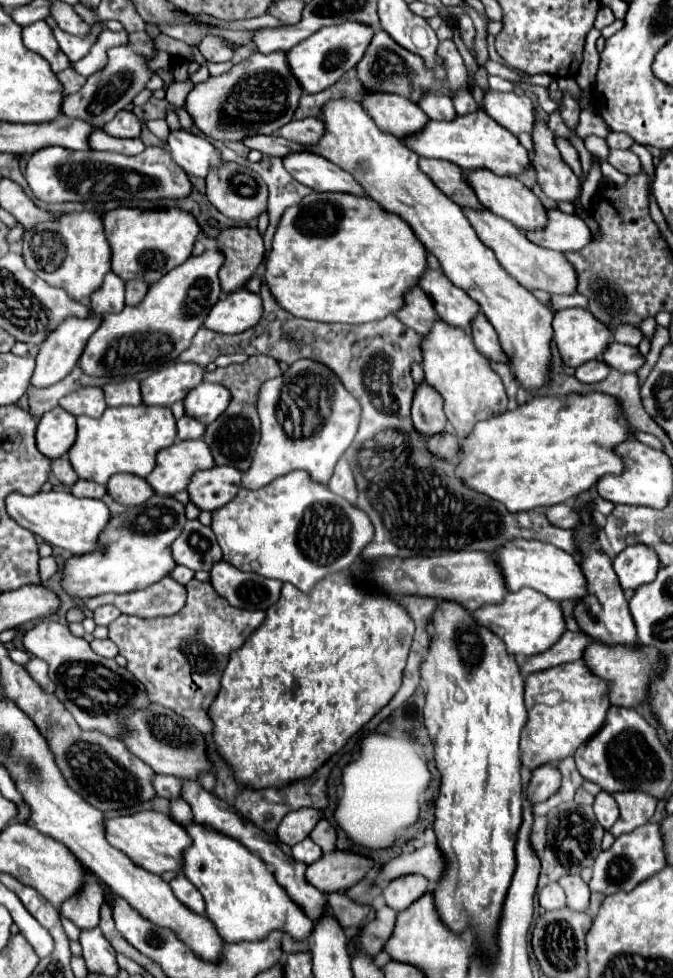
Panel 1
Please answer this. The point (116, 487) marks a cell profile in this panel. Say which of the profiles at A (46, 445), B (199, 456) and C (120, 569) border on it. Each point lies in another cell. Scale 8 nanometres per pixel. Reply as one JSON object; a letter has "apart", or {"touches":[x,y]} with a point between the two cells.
{"A":"apart","B":{"touches":[149,484]},"C":{"touches":[140,503]}}

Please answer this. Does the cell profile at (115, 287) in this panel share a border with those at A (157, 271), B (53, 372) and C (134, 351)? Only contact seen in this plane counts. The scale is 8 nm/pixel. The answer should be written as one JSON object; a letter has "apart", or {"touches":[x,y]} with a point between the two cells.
{"A":{"touches":[118,275]},"B":{"touches":[97,312]},"C":{"touches":[114,312]}}

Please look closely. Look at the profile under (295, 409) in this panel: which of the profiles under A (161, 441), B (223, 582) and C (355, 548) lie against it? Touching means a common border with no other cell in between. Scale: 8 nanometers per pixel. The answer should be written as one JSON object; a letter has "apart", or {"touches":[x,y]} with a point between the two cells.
{"A":"apart","B":"apart","C":{"touches":[284,475]}}

